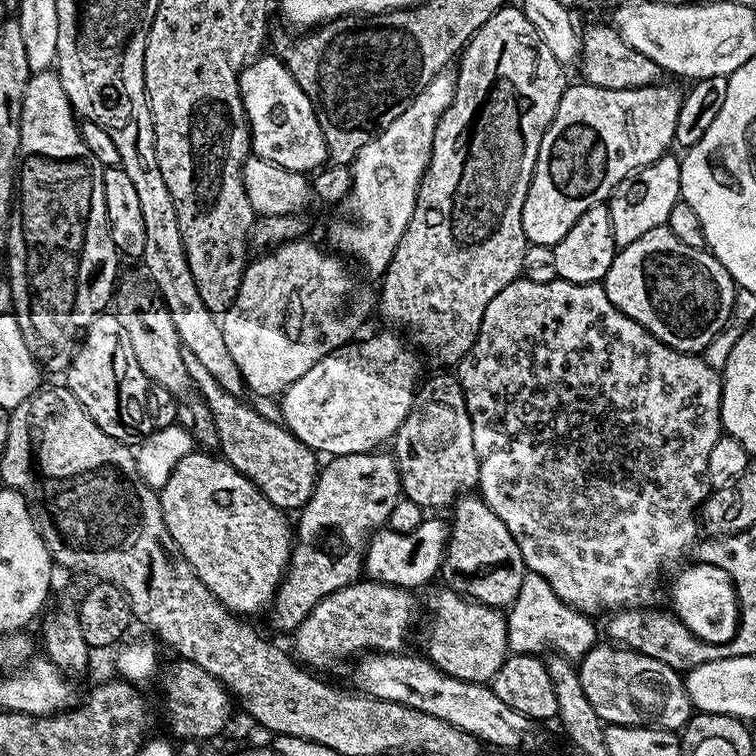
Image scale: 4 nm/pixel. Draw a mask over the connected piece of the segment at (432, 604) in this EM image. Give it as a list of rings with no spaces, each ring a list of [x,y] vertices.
[[[440,586],[437,592],[429,594],[428,612],[428,641],[423,651],[432,665],[466,682],[488,684],[495,680],[498,670],[510,655],[505,613],[467,599],[447,586]]]

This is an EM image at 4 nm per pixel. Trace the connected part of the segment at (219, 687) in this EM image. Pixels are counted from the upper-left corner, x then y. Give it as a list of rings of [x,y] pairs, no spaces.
[[[179,658],[173,661],[168,668],[168,677],[164,680],[164,708],[168,711],[168,728],[173,732],[171,735],[180,742],[206,742],[212,739],[215,741],[232,716],[233,697],[220,680],[214,678],[214,674],[206,674],[202,666],[194,666],[194,662]]]

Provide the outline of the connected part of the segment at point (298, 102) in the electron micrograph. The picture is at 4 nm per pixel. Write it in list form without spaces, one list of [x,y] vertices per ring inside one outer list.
[[[261,54],[251,62],[245,63],[240,72],[240,97],[244,113],[248,119],[248,135],[250,148],[255,155],[263,160],[274,162],[291,172],[312,174],[328,160],[328,143],[322,134],[322,126],[316,117],[316,105],[310,102],[310,98],[294,82],[290,70],[280,61],[275,54]]]

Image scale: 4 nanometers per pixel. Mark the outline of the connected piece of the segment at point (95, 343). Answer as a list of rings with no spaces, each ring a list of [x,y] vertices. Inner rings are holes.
[[[105,310],[90,322],[78,347],[68,363],[66,386],[82,402],[82,406],[98,422],[110,438],[125,442],[139,442],[154,430],[147,412],[150,381],[142,374],[138,358],[130,346],[130,337],[122,322],[111,311]],[[133,440],[133,441],[132,441]]]

